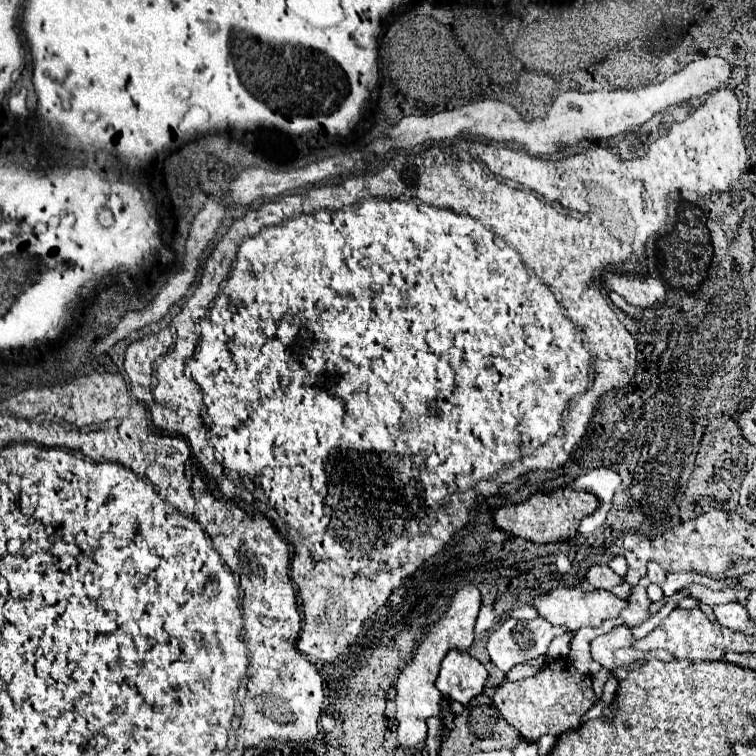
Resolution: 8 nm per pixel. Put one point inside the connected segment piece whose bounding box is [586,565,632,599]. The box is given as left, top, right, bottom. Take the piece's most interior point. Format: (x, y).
(600, 576)

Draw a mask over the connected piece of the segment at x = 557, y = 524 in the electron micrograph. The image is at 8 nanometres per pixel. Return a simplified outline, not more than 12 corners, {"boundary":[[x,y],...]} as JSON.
{"boundary":[[586,491],[534,493],[492,511],[494,525],[532,543],[570,539],[598,509]]}

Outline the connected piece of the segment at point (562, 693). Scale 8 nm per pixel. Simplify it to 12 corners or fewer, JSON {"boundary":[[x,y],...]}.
{"boundary":[[550,661],[492,695],[524,739],[580,727],[592,679]]}

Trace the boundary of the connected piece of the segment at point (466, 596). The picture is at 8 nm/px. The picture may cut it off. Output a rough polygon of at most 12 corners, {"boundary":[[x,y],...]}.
{"boundary":[[466,585],[428,629],[396,683],[402,747],[444,715],[434,687],[450,649],[468,651],[480,591]]}

